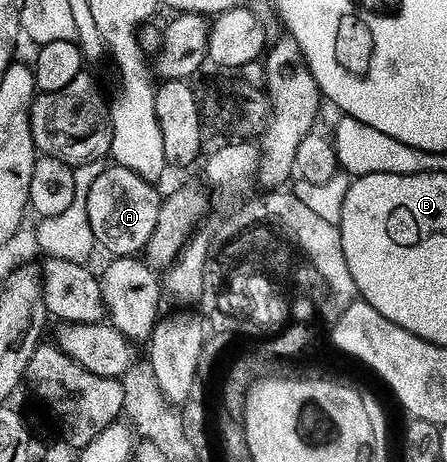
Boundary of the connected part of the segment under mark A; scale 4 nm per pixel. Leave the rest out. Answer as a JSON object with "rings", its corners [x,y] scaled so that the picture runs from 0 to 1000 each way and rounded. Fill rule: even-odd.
{"rings":[[[262,355],[239,357],[206,390],[197,413],[197,483],[204,485],[210,522],[239,541],[246,554],[300,554],[324,543],[331,519],[349,494],[358,468],[365,422],[342,392],[313,383],[304,372]]]}

